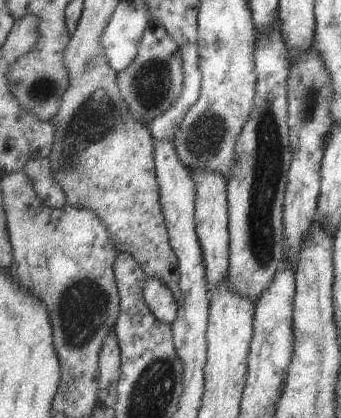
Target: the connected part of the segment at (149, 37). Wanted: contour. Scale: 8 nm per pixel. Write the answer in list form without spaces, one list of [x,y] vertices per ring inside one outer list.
[[[150,21],[142,37],[138,56],[130,67],[118,73],[118,85],[122,89],[122,99],[126,101],[130,113],[134,115],[134,119],[141,121],[142,125],[149,126],[158,117],[168,113],[181,100],[185,81],[185,62],[181,47],[166,31],[164,25]]]

